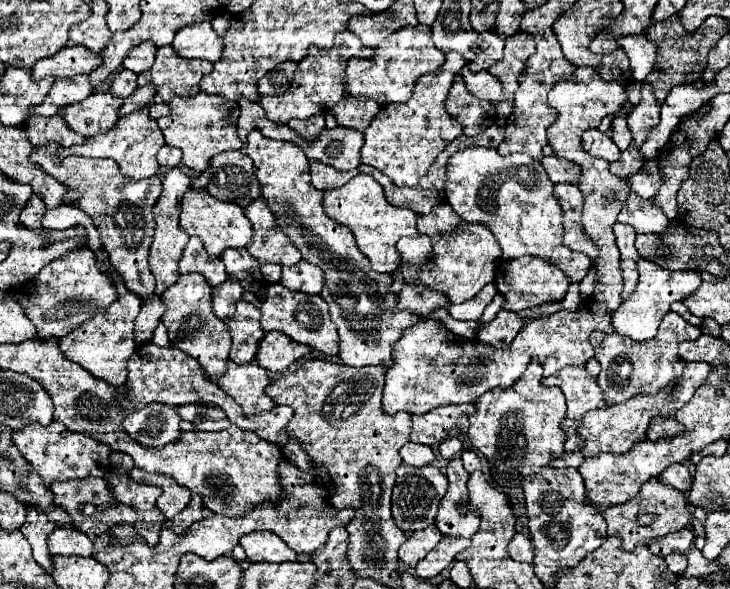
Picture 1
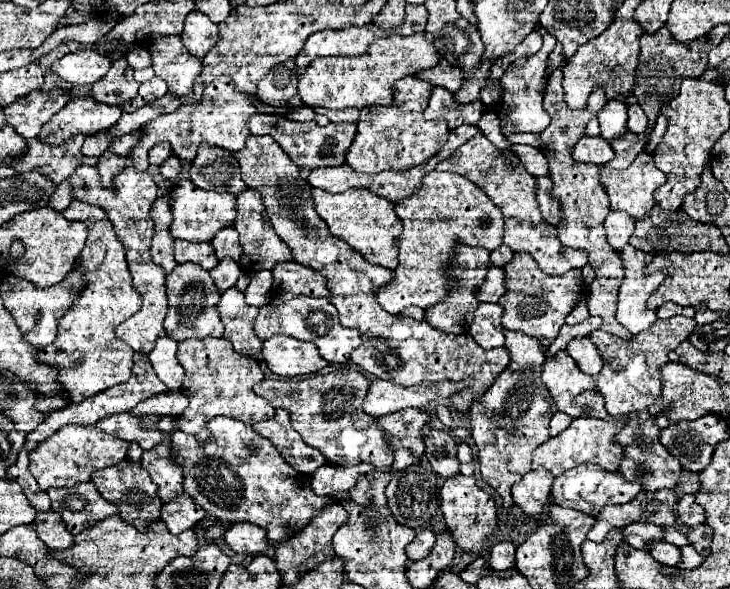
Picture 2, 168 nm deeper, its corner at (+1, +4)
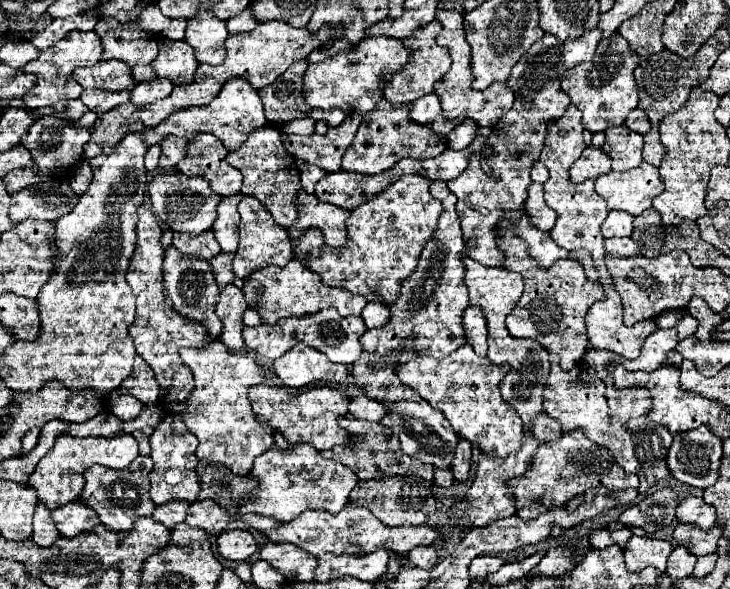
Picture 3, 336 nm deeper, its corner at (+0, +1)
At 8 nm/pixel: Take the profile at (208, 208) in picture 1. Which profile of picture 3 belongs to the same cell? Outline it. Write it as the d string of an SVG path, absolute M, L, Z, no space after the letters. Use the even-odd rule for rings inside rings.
M160 173L154 175L154 179L148 185L150 205L152 211L158 215L158 219L178 233L204 233L206 229L212 229L212 223L216 221L216 207L222 197L218 197L212 189L206 177L196 175L188 177L184 173Z

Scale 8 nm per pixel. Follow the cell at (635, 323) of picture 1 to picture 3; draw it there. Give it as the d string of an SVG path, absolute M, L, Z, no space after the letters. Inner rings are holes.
M630 237L606 239L604 247L606 247L608 253L616 253L616 255L622 255L622 257L630 257L630 255L634 255L634 249L638 249L638 245Z

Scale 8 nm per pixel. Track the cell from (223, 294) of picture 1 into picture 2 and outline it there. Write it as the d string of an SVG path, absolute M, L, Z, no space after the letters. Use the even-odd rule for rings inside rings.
M223 258L223 260L215 266L215 270L209 272L209 274L211 274L211 278L213 278L219 294L223 294L223 292L229 290L231 286L235 286L239 272L241 272L241 270L239 270L239 264L237 264L237 262L233 262L231 258Z

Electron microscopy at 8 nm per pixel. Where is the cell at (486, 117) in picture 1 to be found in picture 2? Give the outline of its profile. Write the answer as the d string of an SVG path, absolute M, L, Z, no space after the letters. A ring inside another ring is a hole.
M435 88L429 106L425 108L425 118L435 120L435 118L445 118L449 128L457 128L461 124L477 124L485 112L485 104L481 100L459 104L453 94L445 88Z

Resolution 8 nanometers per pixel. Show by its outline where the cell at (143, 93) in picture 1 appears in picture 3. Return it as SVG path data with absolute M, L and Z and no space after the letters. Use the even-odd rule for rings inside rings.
M152 79L152 81L138 83L138 85L132 89L130 99L132 99L136 105L146 105L146 103L152 103L152 101L156 101L156 99L166 97L168 93L172 93L172 89L174 89L174 83L172 83L172 81Z

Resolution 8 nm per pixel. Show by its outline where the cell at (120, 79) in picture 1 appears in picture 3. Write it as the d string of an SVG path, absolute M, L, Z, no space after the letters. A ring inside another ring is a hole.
M84 89L80 101L94 113L104 113L120 103L130 101L130 93L114 93L114 91L98 91L98 89Z

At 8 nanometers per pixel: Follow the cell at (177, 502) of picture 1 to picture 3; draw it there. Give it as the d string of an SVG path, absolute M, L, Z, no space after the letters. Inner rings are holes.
M166 417L156 431L150 437L150 447L152 447L152 459L154 459L154 469L150 473L150 495L152 501L156 505L168 503L168 501L188 501L194 503L198 499L200 493L200 479L196 473L198 461L196 461L196 447L198 447L198 439L192 431L186 429L182 417Z

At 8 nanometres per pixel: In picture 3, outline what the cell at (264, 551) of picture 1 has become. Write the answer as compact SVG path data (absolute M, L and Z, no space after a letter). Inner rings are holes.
M242 529L224 531L218 537L216 547L218 547L218 553L230 561L246 561L250 555L254 555L258 551L258 545L256 545L252 533L242 531Z

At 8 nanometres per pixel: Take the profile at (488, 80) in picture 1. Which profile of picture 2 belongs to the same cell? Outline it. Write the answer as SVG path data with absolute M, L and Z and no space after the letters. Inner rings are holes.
M441 58L441 62L433 70L425 70L419 76L425 78L427 82L431 82L433 86L441 86L451 92L457 92L463 86L463 82L467 80L465 72L459 66L449 64L445 58Z

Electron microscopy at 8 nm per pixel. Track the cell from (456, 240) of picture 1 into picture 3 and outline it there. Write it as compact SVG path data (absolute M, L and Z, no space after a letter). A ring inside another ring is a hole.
M406 175L386 187L378 197L362 203L346 219L348 243L340 249L322 245L316 259L308 261L308 269L320 273L330 287L340 287L350 293L360 293L368 301L384 305L394 303L400 293L400 283L416 269L418 257L432 237L442 205L430 193L430 181L420 175Z

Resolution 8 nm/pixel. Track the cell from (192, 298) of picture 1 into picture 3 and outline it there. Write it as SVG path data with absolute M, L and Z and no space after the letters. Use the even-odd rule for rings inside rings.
M171 244L165 252L163 267L164 285L166 285L166 291L172 299L172 303L174 303L174 309L192 321L200 321L202 325L206 325L208 333L212 337L220 337L222 321L214 313L216 299L218 299L220 291L218 291L212 271L210 271L209 262L202 258L186 257Z

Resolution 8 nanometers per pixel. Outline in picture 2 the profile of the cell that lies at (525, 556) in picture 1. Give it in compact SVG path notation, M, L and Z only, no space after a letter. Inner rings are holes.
M499 542L491 548L489 562L493 570L511 570L515 566L515 544L513 542Z

